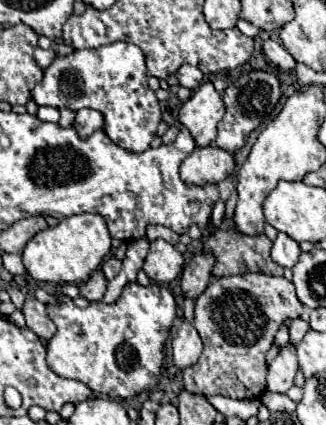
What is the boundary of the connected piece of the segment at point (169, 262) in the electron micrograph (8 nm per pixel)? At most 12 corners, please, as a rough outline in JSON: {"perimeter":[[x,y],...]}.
{"perimeter":[[164,240],[150,242],[142,270],[150,280],[172,282],[184,258]]}

